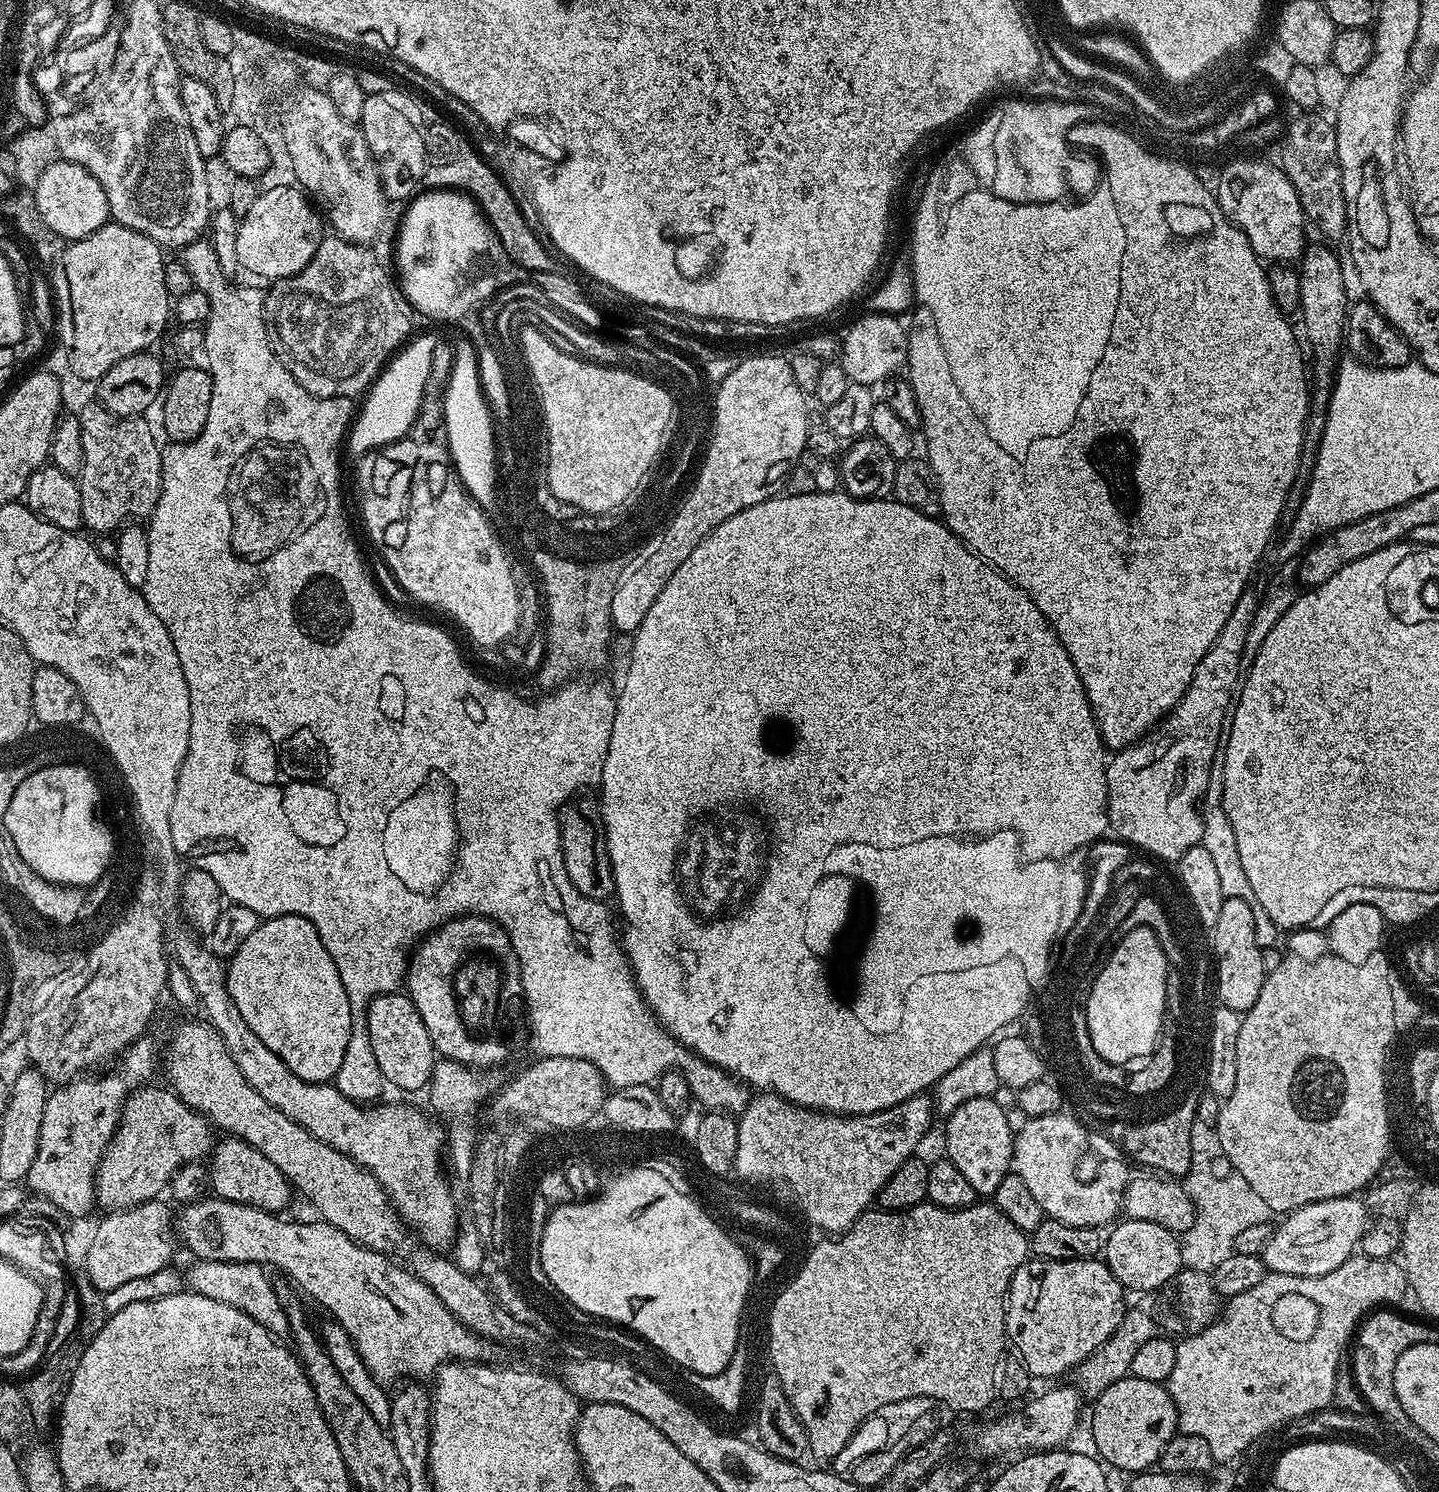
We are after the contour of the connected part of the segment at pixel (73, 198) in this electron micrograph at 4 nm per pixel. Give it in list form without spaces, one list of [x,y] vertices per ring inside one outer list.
[[[55,159],[45,165],[43,174],[38,178],[34,195],[36,195],[34,207],[42,222],[50,226],[50,230],[63,236],[65,241],[86,238],[94,234],[94,230],[109,223],[106,190],[102,190],[102,182],[98,182],[94,174],[69,160]]]

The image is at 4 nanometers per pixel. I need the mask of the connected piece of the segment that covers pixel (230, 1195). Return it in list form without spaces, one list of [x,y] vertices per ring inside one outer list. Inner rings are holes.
[[[224,1138],[217,1143],[210,1153],[210,1188],[219,1199],[233,1200],[239,1204],[249,1204],[255,1208],[261,1208],[267,1212],[283,1213],[288,1199],[294,1196],[294,1189],[287,1178],[254,1146],[250,1146],[244,1140]]]

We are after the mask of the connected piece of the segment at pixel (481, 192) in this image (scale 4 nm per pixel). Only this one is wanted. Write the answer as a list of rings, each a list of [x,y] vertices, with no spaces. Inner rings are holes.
[[[446,122],[441,123],[439,127],[440,136],[424,136],[426,152],[432,152],[432,157],[428,160],[424,171],[424,180],[432,180],[428,188],[455,190],[472,197],[490,222],[494,233],[498,234],[502,246],[506,249],[506,254],[510,254],[510,258],[514,258],[514,262],[519,268],[526,269],[530,274],[553,271],[557,267],[557,257],[553,255],[549,245],[543,239],[540,241],[536,237],[535,230],[537,231],[537,229],[530,223],[522,204],[512,196],[503,175],[477,152],[475,144],[459,127],[451,128]]]

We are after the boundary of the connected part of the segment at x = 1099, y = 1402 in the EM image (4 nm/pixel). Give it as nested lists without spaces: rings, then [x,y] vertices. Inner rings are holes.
[[[1129,1374],[1102,1390],[1093,1404],[1096,1405],[1092,1408],[1092,1444],[1096,1447],[1095,1455],[1109,1469],[1117,1468],[1127,1474],[1147,1472],[1177,1435],[1176,1407],[1164,1384],[1142,1382],[1142,1378]]]

